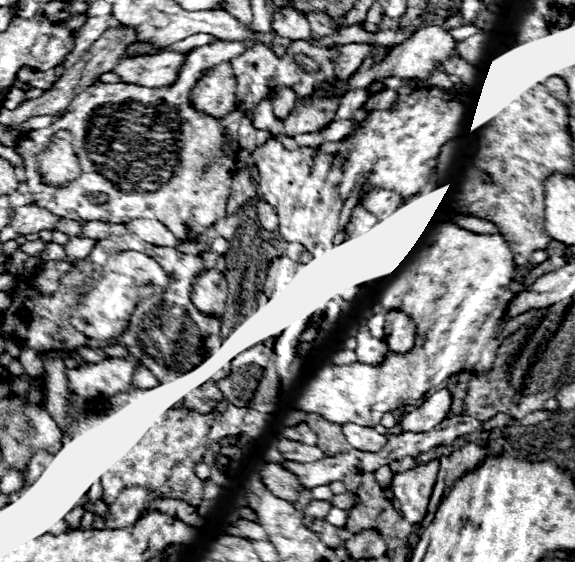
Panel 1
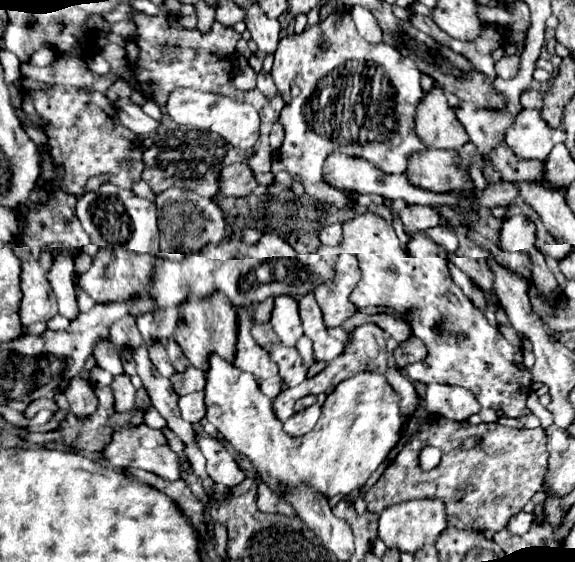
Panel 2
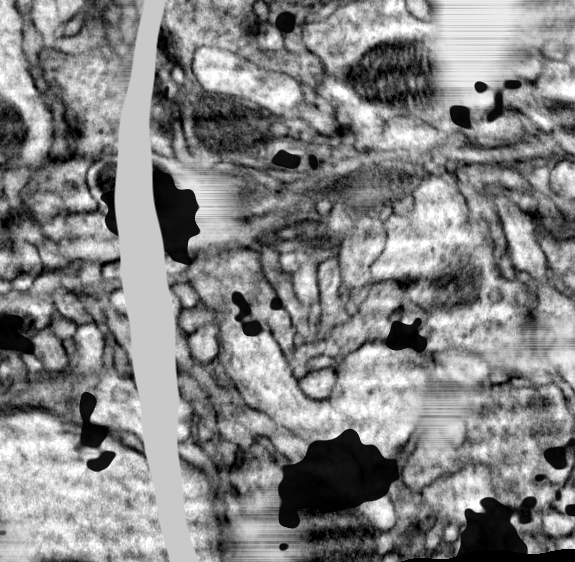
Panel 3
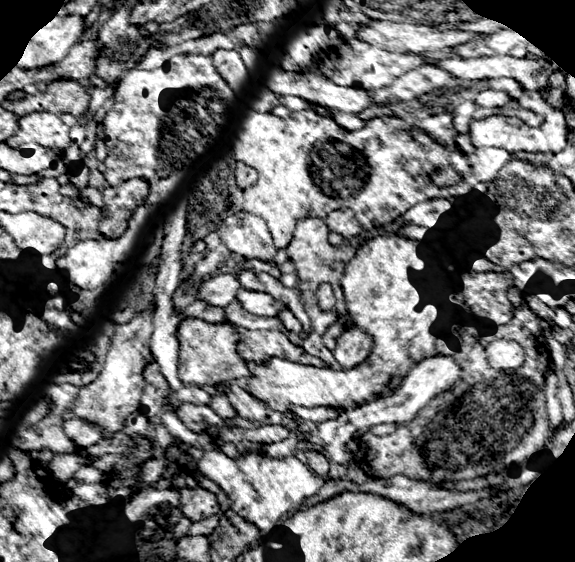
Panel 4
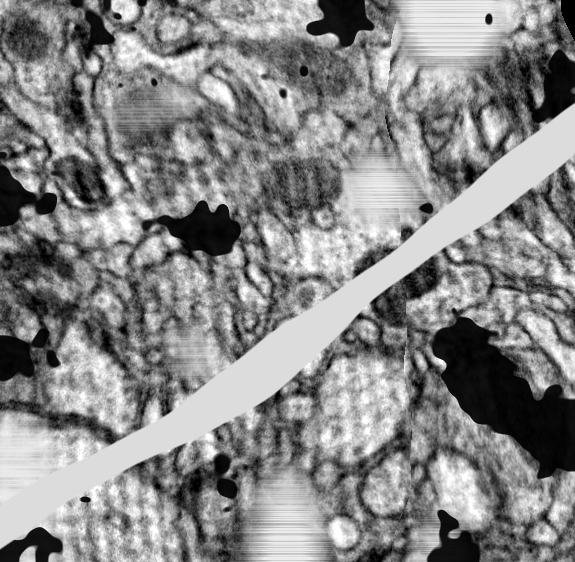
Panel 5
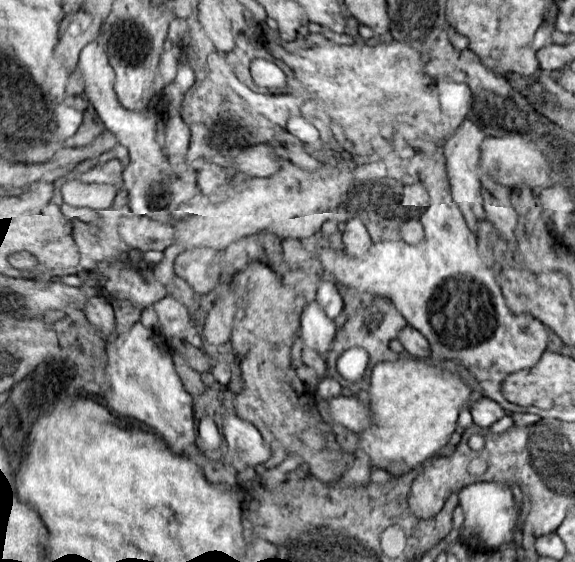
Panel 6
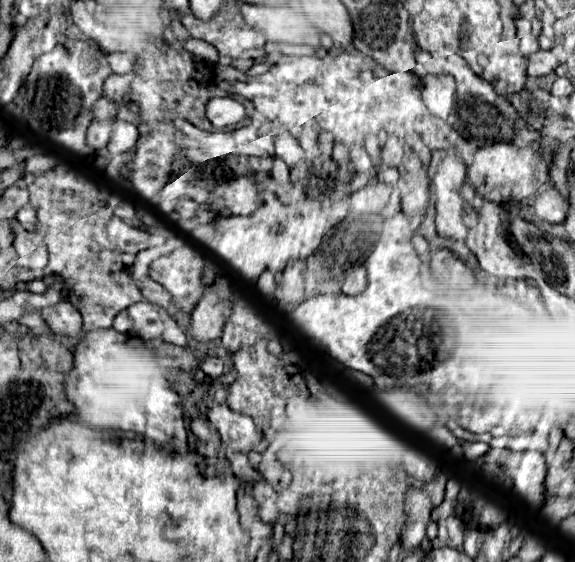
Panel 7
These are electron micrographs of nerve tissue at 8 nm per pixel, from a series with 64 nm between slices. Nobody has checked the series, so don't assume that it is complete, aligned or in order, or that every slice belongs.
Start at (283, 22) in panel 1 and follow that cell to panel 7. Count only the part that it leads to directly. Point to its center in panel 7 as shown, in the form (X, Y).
(550, 207)

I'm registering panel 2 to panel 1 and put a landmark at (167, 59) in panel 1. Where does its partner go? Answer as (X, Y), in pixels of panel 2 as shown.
(449, 128)

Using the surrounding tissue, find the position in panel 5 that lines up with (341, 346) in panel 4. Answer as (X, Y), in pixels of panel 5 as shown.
(286, 398)

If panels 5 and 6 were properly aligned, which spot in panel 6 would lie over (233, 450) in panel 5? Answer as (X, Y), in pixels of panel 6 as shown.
(280, 451)

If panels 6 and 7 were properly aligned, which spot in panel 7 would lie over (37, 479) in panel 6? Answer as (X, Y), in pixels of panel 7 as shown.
(27, 500)

